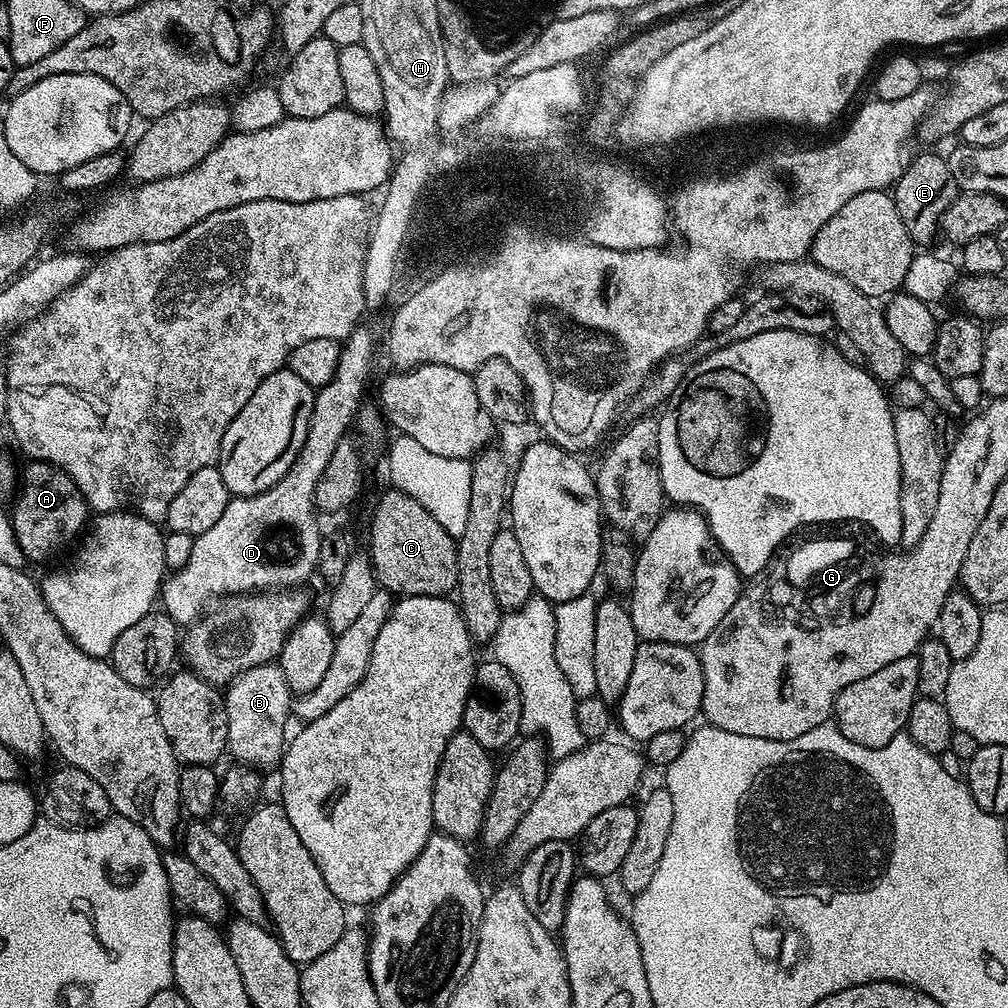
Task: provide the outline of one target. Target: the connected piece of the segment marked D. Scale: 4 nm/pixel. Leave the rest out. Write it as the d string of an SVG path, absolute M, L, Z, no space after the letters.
M358 326L343 341L338 370L334 378L326 386L315 389L314 406L310 410L310 422L306 442L296 461L290 466L288 473L270 490L253 496L238 496L229 499L226 510L222 510L222 518L206 530L206 534L195 537L194 550L190 554L190 562L186 566L175 569L162 585L162 608L177 626L195 624L213 602L229 596L241 594L259 594L269 590L292 590L303 580L308 580L317 571L319 562L319 544L322 537L320 524L316 521L316 487L324 477L326 466L330 462L330 454L349 435L354 419L364 397L364 383L372 372L372 359L376 356L376 336L365 326Z

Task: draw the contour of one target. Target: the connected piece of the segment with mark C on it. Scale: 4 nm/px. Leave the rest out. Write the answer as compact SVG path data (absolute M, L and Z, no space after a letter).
M387 490L376 500L376 509L372 512L372 521L368 524L368 549L366 555L372 563L372 573L376 575L376 583L383 591L391 592L397 597L405 596L448 596L455 593L456 583L458 582L458 558L456 557L456 540L446 530L442 530L442 526L438 526L438 520L420 502L414 502L414 498L410 498L410 494L398 492L395 490Z

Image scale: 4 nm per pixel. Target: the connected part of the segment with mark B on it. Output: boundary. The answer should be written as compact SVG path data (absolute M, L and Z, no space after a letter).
M273 662L271 664L262 664L260 666L254 666L250 670L246 670L242 674L238 674L232 680L232 683L227 685L226 691L223 693L224 705L226 706L226 730L228 731L228 747L226 749L227 755L233 756L234 761L239 762L241 765L250 766L253 764L253 769L259 770L258 768L268 768L271 766L279 765L281 756L284 755L286 747L286 735L284 736L284 727L288 724L288 716L290 720L290 713L294 708L294 694L288 688L286 678L282 678L282 670L280 669L279 663Z

